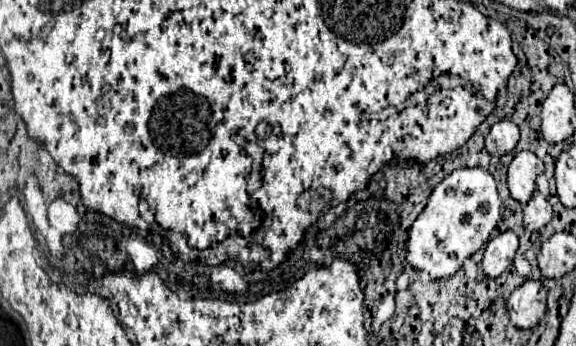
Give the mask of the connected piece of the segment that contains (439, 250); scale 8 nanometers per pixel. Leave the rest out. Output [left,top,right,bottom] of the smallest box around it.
[406,169,500,279]

